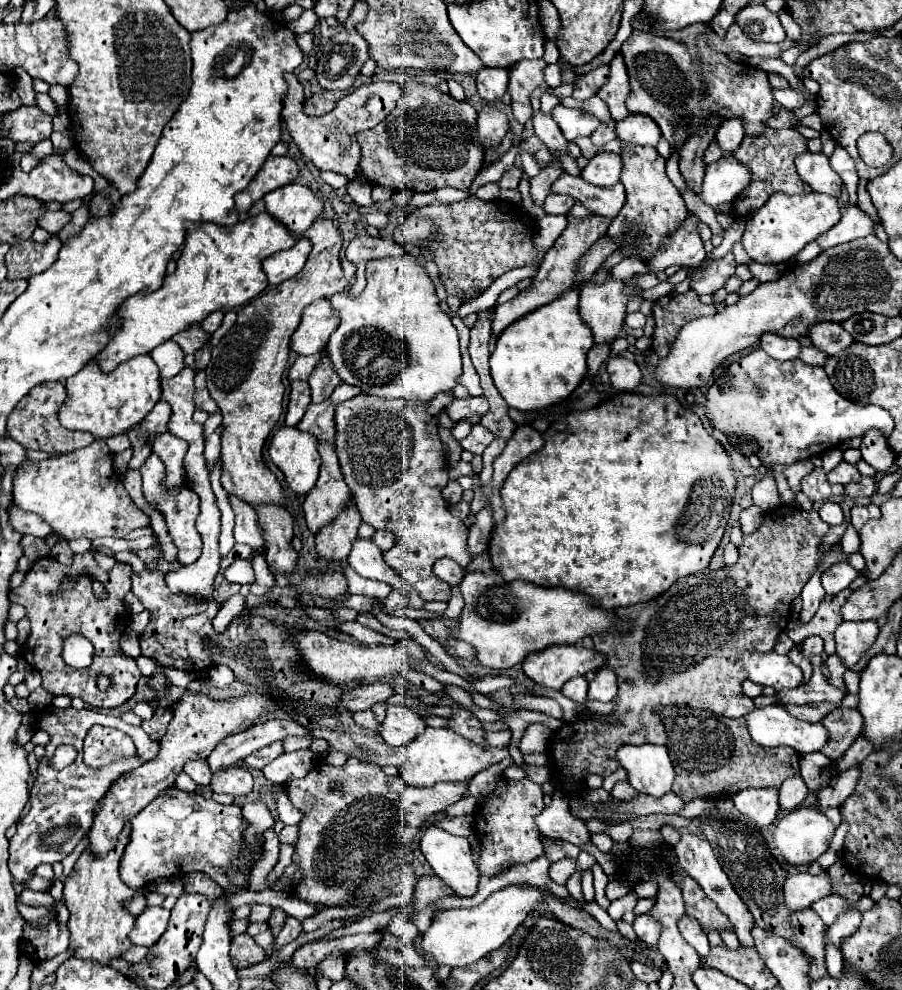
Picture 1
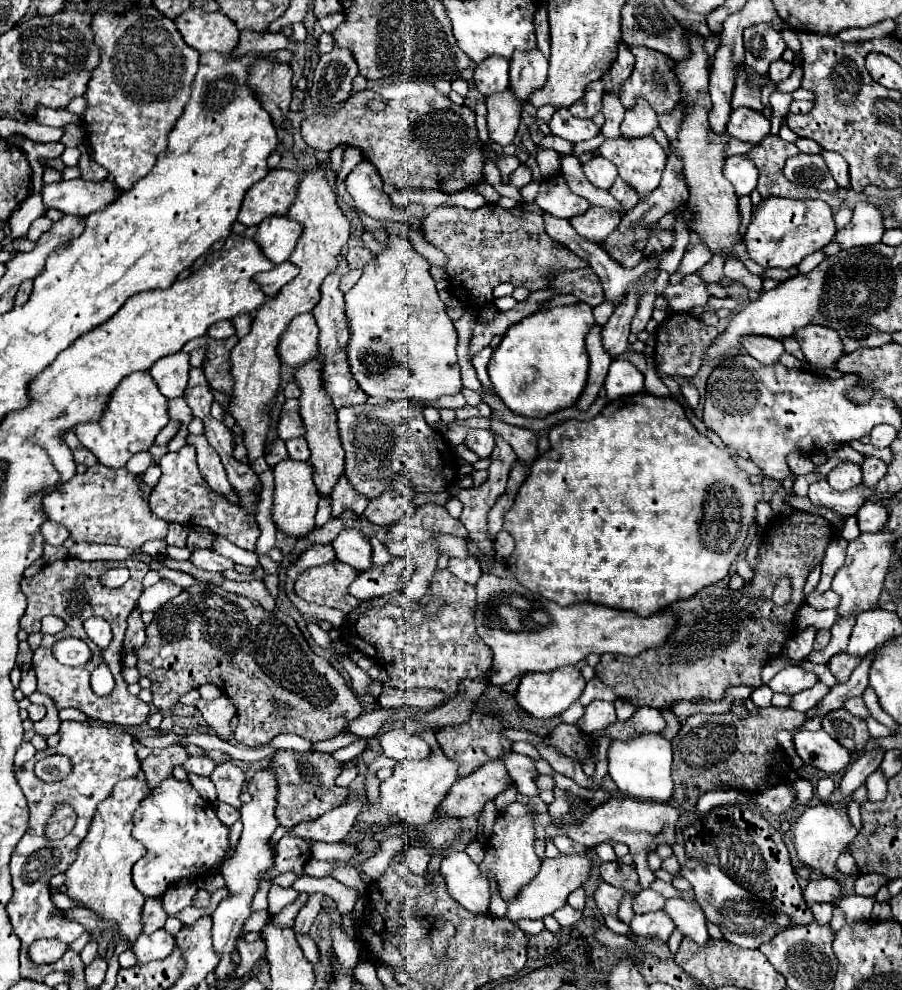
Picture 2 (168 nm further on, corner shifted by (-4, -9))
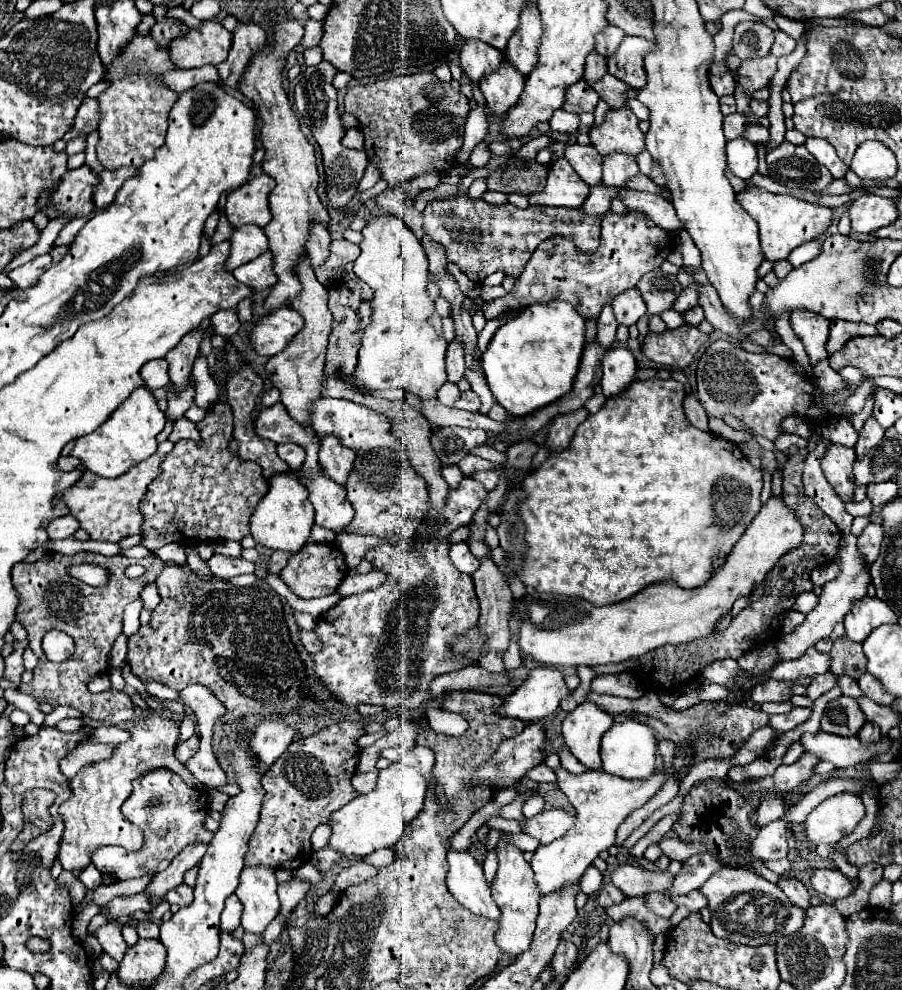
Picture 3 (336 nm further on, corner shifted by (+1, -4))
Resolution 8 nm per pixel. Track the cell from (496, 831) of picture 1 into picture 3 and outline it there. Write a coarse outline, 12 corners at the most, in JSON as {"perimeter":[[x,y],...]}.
{"perimeter":[[502,843],[492,897],[500,951],[530,947],[540,891],[524,853]]}

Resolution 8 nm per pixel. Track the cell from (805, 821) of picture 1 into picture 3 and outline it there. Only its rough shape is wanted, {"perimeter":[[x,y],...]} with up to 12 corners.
{"perimeter":[[834,795],[804,821],[812,845],[838,843],[864,819],[860,795]]}

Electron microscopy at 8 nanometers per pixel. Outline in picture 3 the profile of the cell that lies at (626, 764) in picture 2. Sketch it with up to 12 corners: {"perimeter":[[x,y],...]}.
{"perimeter":[[632,719],[602,735],[602,769],[648,779],[656,769],[650,727]]}

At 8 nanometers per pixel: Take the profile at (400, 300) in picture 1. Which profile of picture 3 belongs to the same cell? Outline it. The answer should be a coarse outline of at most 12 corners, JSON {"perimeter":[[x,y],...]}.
{"perimeter":[[392,213],[354,273],[374,313],[356,377],[432,399],[446,383],[426,253]]}

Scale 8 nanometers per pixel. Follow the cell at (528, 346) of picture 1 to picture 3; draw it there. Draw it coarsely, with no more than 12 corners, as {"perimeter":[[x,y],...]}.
{"perimeter":[[564,301],[506,321],[480,357],[518,417],[570,393],[586,321]]}

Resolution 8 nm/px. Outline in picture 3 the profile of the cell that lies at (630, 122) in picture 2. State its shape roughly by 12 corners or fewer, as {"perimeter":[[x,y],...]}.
{"perimeter":[[606,73],[594,81],[596,93],[610,105],[622,107],[630,89]]}

